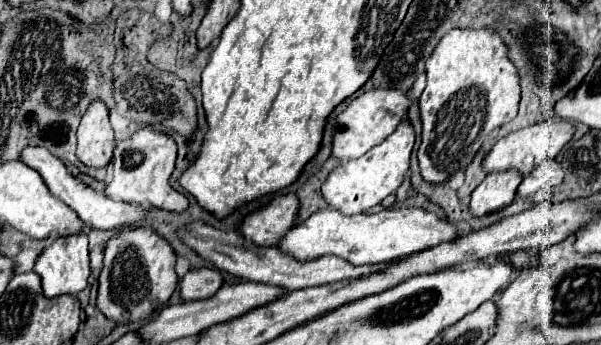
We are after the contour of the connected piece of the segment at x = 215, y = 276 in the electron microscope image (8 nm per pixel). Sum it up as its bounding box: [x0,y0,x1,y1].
[180,268,222,300]

